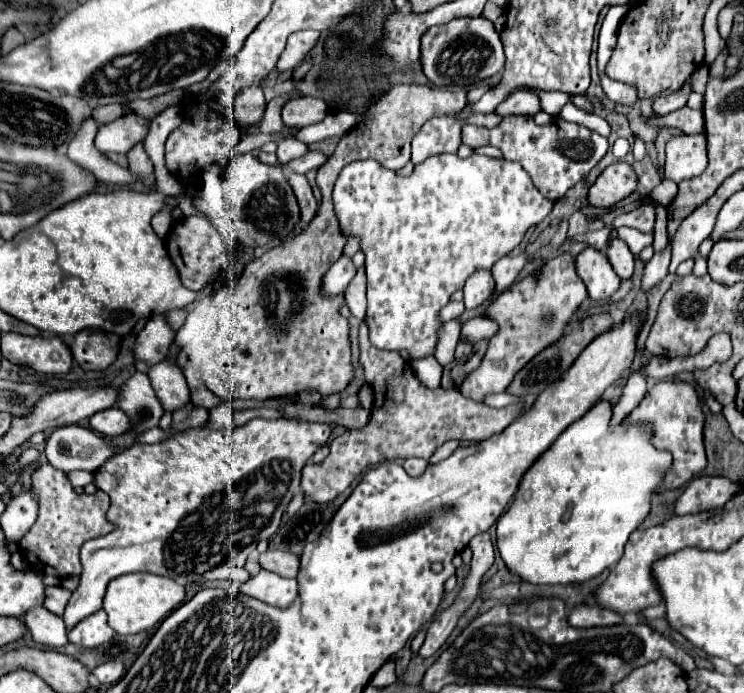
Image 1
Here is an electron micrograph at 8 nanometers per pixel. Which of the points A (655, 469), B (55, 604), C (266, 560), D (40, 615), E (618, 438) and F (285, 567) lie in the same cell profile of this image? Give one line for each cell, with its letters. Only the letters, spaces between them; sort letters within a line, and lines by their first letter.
A E
B
C F
D

